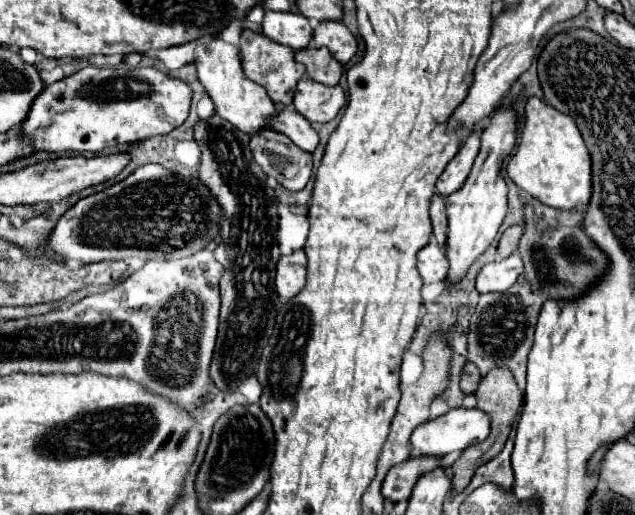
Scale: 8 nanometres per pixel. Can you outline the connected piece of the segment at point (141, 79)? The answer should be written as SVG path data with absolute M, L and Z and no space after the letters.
M85 67L73 75L67 75L47 87L33 99L31 109L27 117L17 125L17 131L23 139L29 139L33 143L35 151L47 151L47 153L59 153L59 151L79 151L79 153L99 153L107 147L125 145L125 143L137 143L141 139L153 137L153 135L165 135L179 127L189 113L191 103L191 89L187 83L175 77L167 77L165 73L151 69L151 67Z

